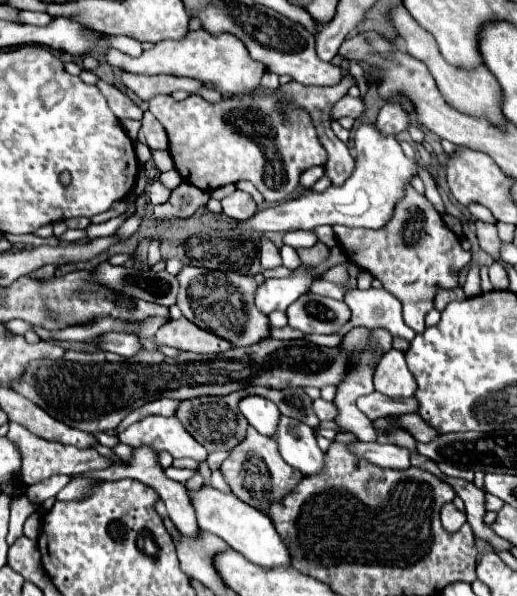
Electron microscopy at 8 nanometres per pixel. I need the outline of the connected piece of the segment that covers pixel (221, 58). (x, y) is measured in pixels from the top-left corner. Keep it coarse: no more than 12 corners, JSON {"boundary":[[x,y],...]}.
{"boundary":[[190,31],[140,57],[108,49],[136,75],[184,75],[220,93],[258,87],[264,65],[230,35]]}

